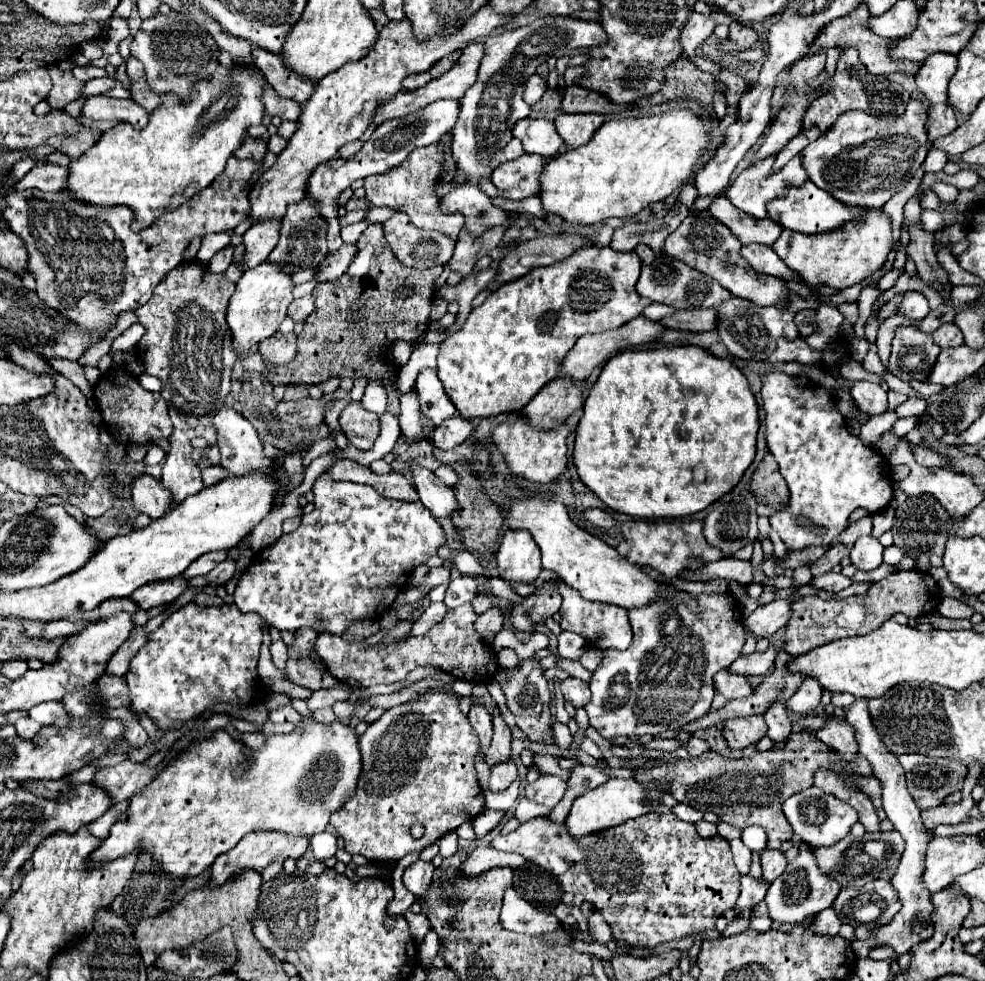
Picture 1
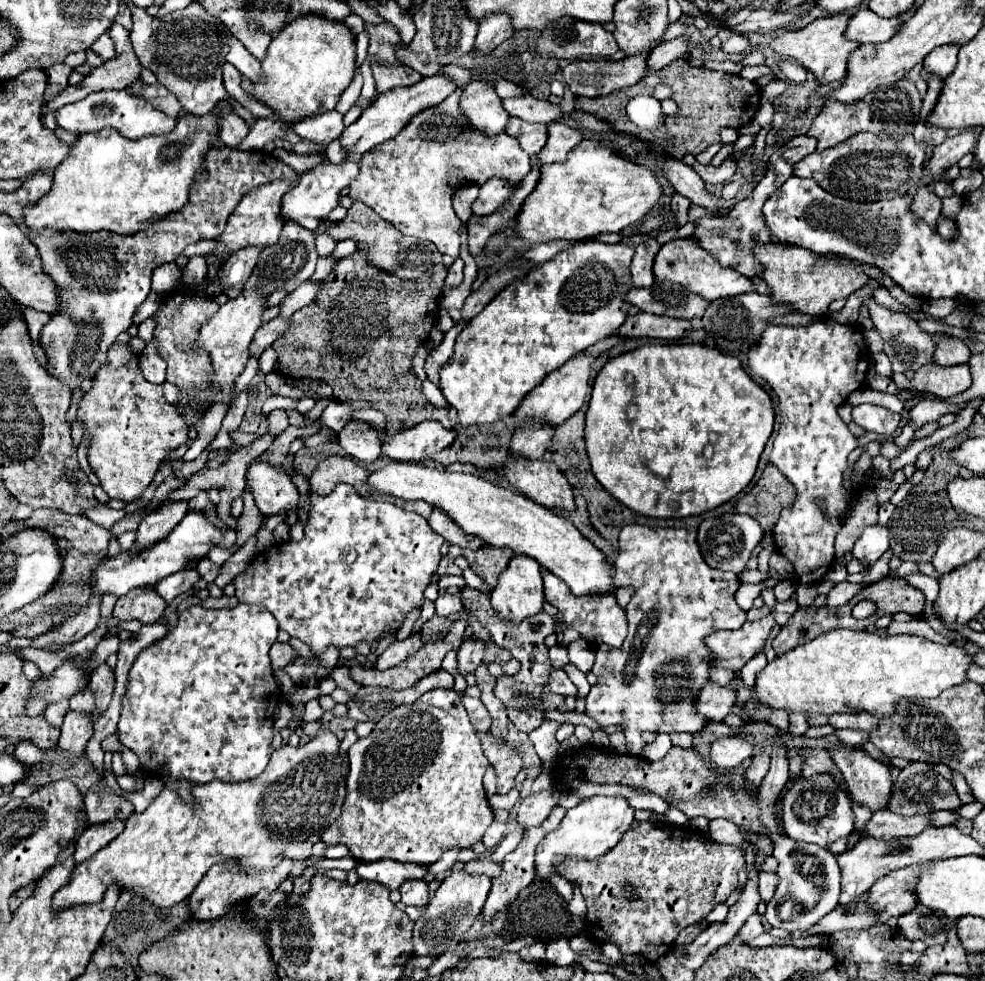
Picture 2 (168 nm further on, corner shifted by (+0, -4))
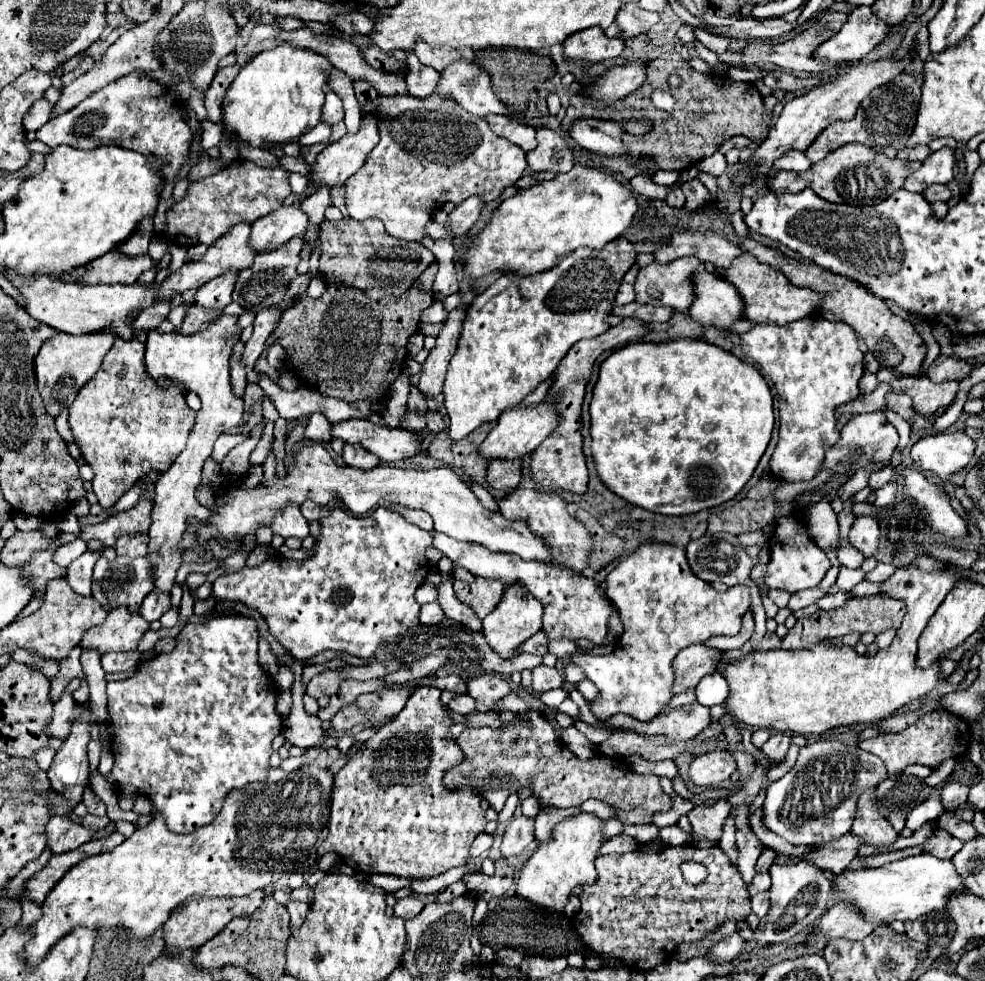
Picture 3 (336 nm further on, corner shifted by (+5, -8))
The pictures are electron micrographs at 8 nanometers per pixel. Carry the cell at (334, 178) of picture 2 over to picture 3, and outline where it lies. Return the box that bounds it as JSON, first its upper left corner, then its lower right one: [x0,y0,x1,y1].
[250,205,308,251]

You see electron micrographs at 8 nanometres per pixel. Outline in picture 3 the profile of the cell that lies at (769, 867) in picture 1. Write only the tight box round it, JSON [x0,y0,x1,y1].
[750,891,770,919]

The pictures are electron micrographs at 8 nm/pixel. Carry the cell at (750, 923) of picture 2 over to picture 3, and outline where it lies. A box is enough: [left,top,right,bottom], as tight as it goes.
[706,931,746,963]

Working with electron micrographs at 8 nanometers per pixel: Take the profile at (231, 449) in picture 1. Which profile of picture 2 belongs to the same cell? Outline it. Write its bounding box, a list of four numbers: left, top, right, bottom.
[247,463,299,517]

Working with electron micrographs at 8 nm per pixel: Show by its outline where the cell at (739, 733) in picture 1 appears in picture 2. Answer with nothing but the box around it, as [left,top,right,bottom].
[711,737,753,769]

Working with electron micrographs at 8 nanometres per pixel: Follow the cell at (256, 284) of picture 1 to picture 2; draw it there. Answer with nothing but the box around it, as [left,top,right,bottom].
[195,289,265,405]

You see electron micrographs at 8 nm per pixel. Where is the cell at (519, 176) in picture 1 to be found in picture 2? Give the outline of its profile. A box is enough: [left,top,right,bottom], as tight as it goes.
[471,177,515,217]

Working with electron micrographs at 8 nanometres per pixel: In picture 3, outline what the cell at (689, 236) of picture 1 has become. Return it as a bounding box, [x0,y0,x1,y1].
[636,257,700,311]

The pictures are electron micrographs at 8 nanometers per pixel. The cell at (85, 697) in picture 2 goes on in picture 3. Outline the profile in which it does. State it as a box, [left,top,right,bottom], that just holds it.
[48,691,76,739]

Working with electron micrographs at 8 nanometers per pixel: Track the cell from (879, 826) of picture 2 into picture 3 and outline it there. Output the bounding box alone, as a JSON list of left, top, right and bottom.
[806,831,864,873]

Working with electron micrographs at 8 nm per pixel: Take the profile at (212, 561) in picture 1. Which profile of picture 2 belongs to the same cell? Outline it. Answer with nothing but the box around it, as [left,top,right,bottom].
[155,569,201,605]

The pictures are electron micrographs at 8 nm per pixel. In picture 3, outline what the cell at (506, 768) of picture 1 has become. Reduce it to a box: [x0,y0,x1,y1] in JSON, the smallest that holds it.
[444,709,673,825]

